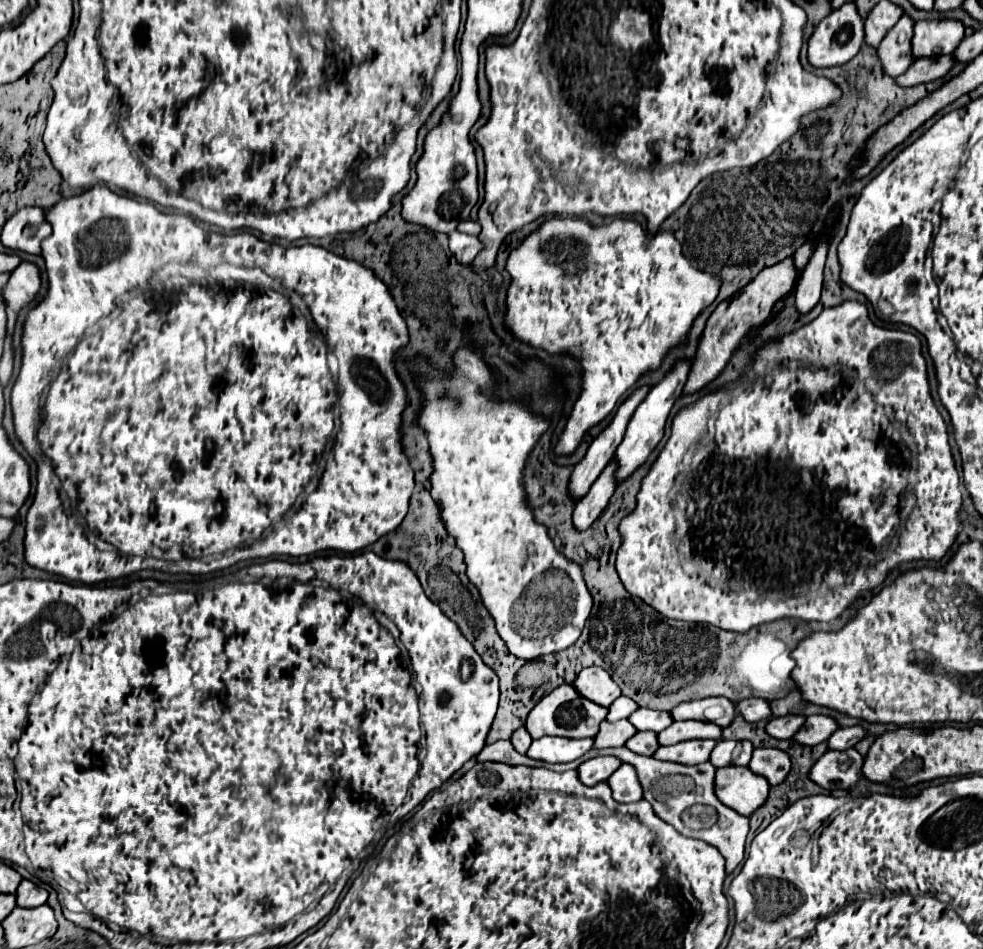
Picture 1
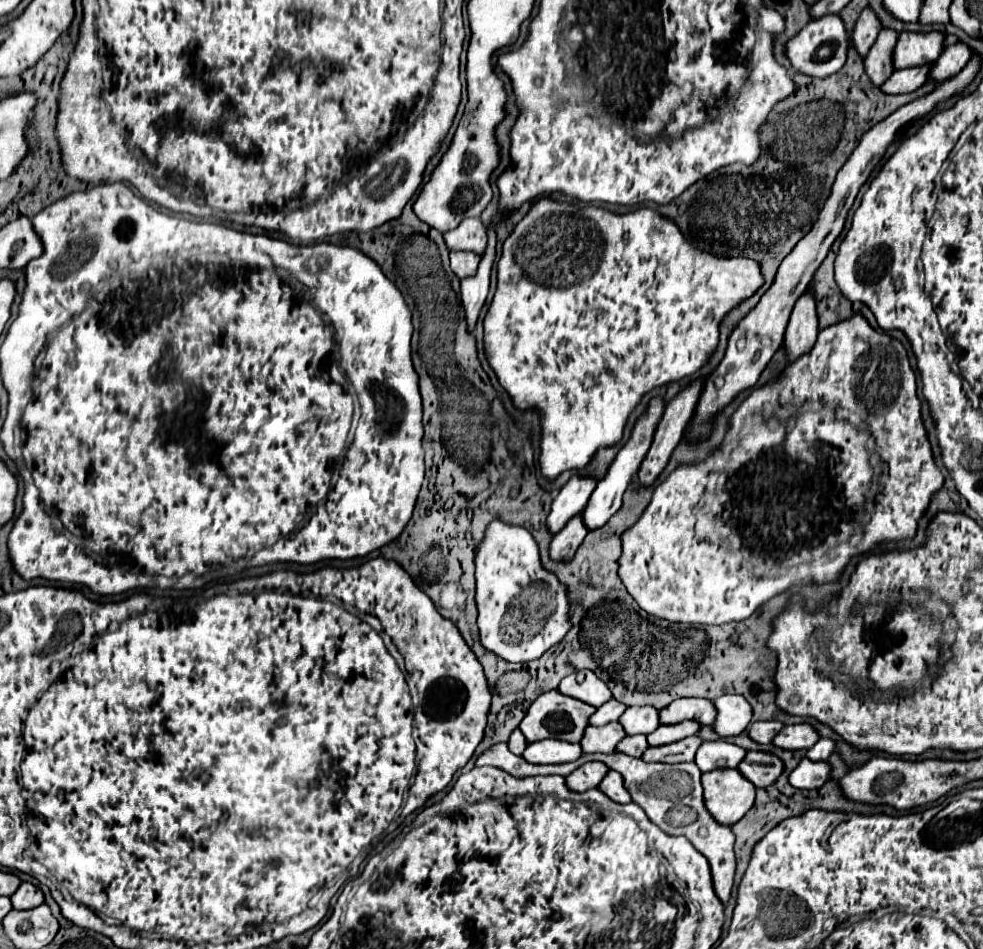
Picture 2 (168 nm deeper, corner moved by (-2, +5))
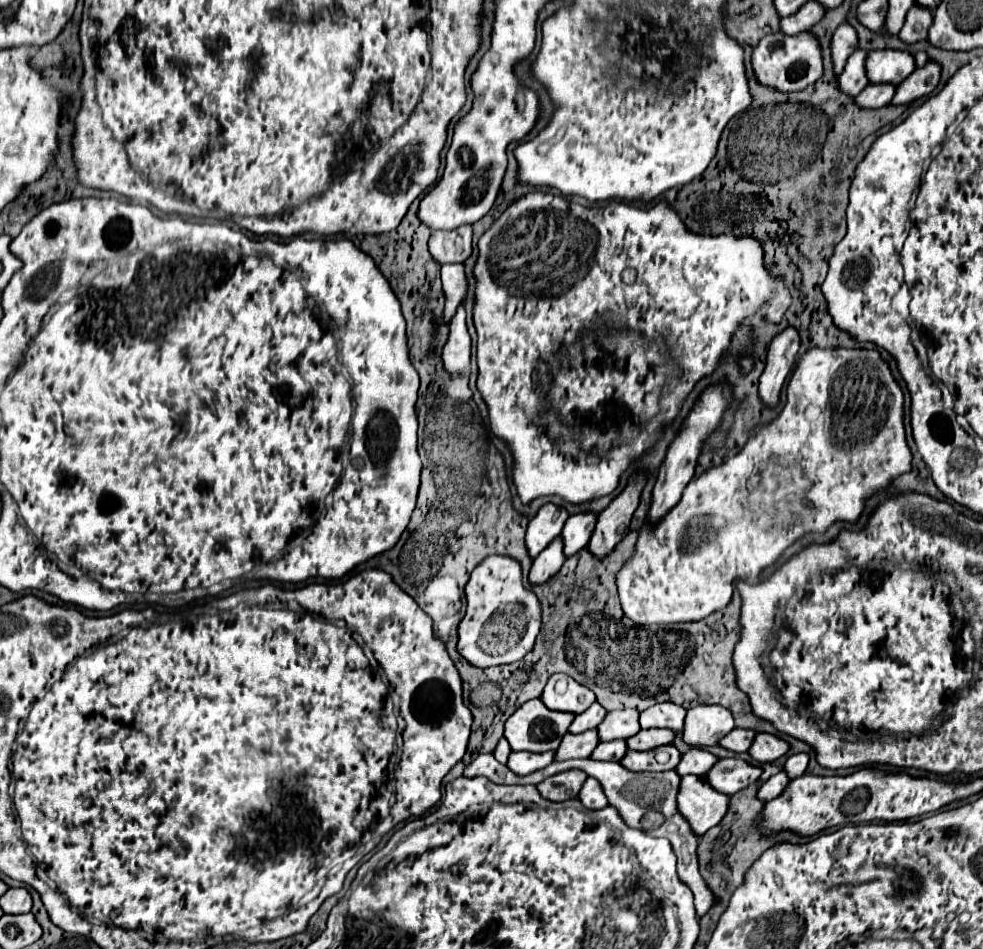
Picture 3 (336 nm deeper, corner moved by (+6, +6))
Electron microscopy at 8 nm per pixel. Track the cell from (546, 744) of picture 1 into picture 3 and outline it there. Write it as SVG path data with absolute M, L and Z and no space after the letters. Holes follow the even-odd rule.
M512 752L506 766L508 766L514 774L526 776L526 774L532 774L532 772L536 772L536 770L542 770L542 768L548 766L552 760L554 760L554 752L548 752L548 754Z

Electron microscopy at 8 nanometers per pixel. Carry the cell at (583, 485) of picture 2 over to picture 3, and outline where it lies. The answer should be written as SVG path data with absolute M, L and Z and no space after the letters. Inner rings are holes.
M546 504L538 514L528 522L526 530L526 550L534 560L554 538L560 536L564 522L568 520L566 510L560 510L554 504Z

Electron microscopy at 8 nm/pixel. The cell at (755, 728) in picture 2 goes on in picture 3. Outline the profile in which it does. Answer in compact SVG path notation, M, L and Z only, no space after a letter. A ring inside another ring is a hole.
M734 728L732 732L728 732L720 742L718 746L730 750L730 752L736 752L736 754L742 754L742 752L748 752L752 740L754 740L756 732L754 730L742 730L742 728Z

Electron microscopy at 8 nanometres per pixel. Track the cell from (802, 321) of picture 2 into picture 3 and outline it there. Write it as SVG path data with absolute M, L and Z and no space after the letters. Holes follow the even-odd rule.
M788 326L788 330L780 332L770 348L766 358L766 368L760 376L758 384L758 396L766 408L776 408L780 402L780 390L782 384L790 372L790 368L796 362L796 354L800 350L800 336L796 328Z

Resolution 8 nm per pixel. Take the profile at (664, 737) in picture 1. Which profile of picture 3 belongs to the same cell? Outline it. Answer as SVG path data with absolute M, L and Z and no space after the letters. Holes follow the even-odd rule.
M650 728L650 730L640 730L636 736L628 738L628 750L638 750L638 752L646 752L646 750L654 750L658 746L666 746L672 744L674 740L674 732L672 730L660 730L660 728Z

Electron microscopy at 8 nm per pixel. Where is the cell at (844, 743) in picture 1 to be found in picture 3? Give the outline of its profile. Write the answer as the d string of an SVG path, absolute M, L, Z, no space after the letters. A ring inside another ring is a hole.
M792 754L784 764L784 772L788 774L790 780L794 780L806 772L806 766L808 766L808 754Z

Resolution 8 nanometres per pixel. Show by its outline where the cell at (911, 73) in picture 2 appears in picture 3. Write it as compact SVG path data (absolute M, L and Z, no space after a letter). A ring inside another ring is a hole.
M868 84L856 98L856 106L866 108L866 110L874 110L880 106L886 106L892 100L892 94L896 92L896 86L892 84Z

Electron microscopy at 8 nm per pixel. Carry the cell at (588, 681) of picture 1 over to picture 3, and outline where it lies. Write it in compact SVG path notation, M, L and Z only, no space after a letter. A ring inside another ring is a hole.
M554 674L546 682L540 700L550 710L580 714L580 712L584 712L596 700L596 696L594 696L592 690L584 688L582 684L578 684L570 676Z

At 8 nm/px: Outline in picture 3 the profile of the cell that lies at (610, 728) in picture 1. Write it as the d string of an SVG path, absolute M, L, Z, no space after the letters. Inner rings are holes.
M588 730L582 734L566 734L554 754L554 760L570 760L570 758L588 758L598 744L596 730Z

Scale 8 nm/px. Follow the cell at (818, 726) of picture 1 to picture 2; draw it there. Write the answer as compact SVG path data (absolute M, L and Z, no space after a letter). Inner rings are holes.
M796 723L796 725L786 725L774 737L772 743L782 749L796 751L796 749L810 749L818 739L820 739L820 735L810 723Z

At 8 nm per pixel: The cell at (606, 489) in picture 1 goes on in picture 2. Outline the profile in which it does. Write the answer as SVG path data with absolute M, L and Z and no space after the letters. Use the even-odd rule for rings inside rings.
M578 513L554 535L550 543L550 557L570 561L576 553L576 547L584 541L586 535L588 535L588 529L582 523L582 513Z

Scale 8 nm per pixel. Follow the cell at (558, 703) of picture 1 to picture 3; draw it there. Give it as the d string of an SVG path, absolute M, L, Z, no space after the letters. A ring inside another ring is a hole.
M540 698L522 704L504 724L504 738L514 752L548 752L560 746L574 714L548 710Z

